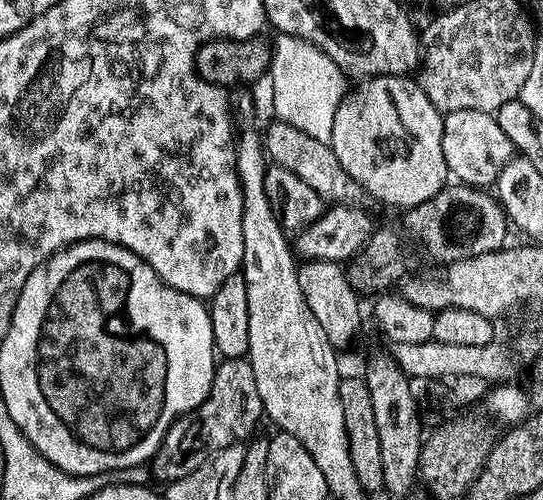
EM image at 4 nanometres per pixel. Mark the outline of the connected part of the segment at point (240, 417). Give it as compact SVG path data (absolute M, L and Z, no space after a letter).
M246 357L219 360L206 398L190 413L176 418L168 427L160 447L150 458L153 480L169 483L184 479L184 475L192 475L192 471L196 471L196 467L200 467L212 455L224 451L229 445L245 442L263 417L260 391L256 391L256 375L252 375L249 360Z

